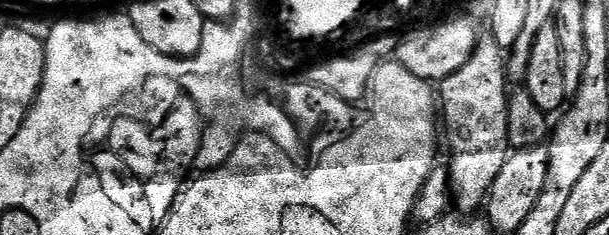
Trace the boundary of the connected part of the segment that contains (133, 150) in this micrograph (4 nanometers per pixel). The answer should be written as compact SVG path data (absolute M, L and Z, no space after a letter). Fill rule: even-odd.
M180 104L178 113L170 114L166 126L162 133L151 133L147 128L132 124L132 122L114 122L106 134L100 138L100 144L106 152L110 152L114 158L118 158L124 167L130 172L139 174L146 178L148 184L148 196L150 206L154 210L156 218L162 218L166 208L172 202L172 194L176 190L176 184L190 162L190 158L196 152L196 142L198 141L198 120L192 104ZM162 146L165 146L162 148Z

